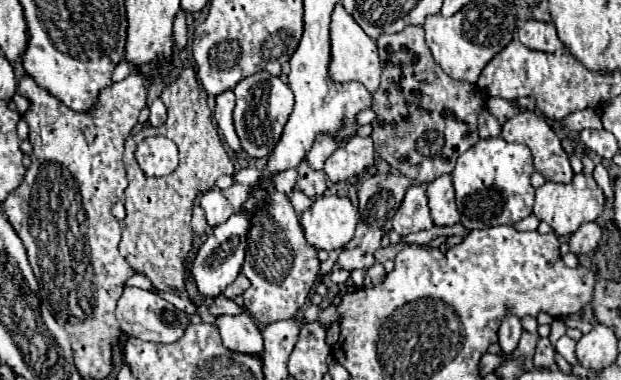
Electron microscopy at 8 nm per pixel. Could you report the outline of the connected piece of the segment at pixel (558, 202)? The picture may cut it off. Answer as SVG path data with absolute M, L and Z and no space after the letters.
M579 141L572 142L573 149L577 157L582 160L583 166L586 166L586 174L576 174L572 184L564 186L558 182L546 182L536 190L536 202L534 202L534 216L540 220L548 222L550 228L554 228L556 236L572 236L584 222L596 220L604 212L604 194L600 186L592 178L592 166L594 162L583 151L583 146Z

